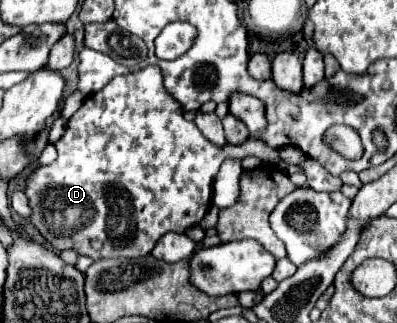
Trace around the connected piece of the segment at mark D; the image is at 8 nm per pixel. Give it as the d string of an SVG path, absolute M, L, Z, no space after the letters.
M157 64L117 76L101 92L87 96L83 106L67 120L67 130L55 144L59 156L53 164L37 168L25 184L31 206L31 224L51 244L55 252L73 248L79 256L101 258L143 258L151 254L155 242L167 232L185 232L199 224L211 206L213 178L227 156L256 156L263 163L282 162L277 149L258 140L241 146L217 148L203 138L195 122L183 118L181 106L165 92L163 74Z

